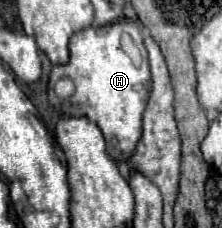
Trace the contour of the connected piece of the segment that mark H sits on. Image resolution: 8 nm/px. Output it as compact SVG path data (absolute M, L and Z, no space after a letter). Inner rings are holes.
M122 16L120 20L104 26L92 26L92 28L82 28L70 38L70 60L68 64L58 64L50 72L50 82L48 82L48 98L50 104L60 110L64 116L86 116L92 122L96 122L106 138L108 144L108 154L114 160L126 160L134 152L134 144L138 142L138 136L142 134L142 112L146 108L148 92L150 92L150 70L148 70L148 54L142 42L140 26ZM60 78L74 78L74 94L66 100L58 98L54 92L54 84Z

